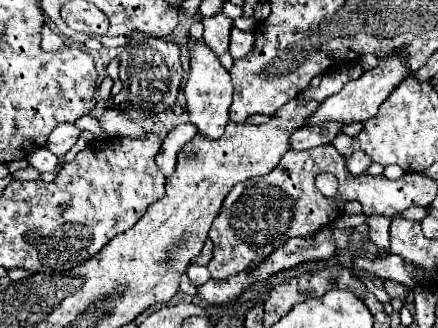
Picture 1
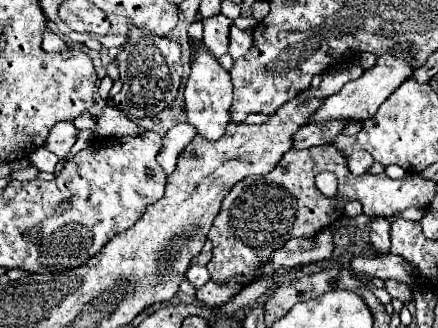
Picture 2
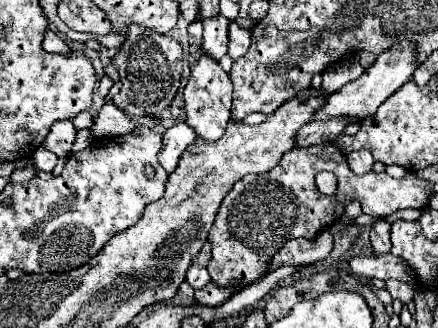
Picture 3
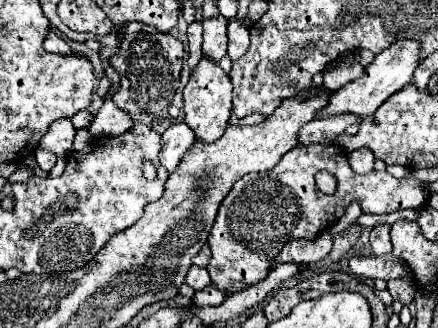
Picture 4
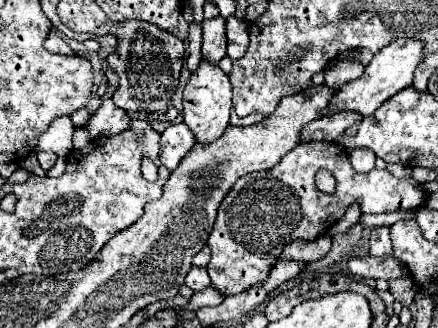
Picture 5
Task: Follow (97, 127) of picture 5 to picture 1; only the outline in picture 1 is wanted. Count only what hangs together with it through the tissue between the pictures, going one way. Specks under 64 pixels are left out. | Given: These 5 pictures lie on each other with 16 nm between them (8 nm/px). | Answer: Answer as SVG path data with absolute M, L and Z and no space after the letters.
M112 106L104 108L104 112L102 112L100 130L106 136L144 136L144 130L136 122L128 120L126 114L118 112Z

